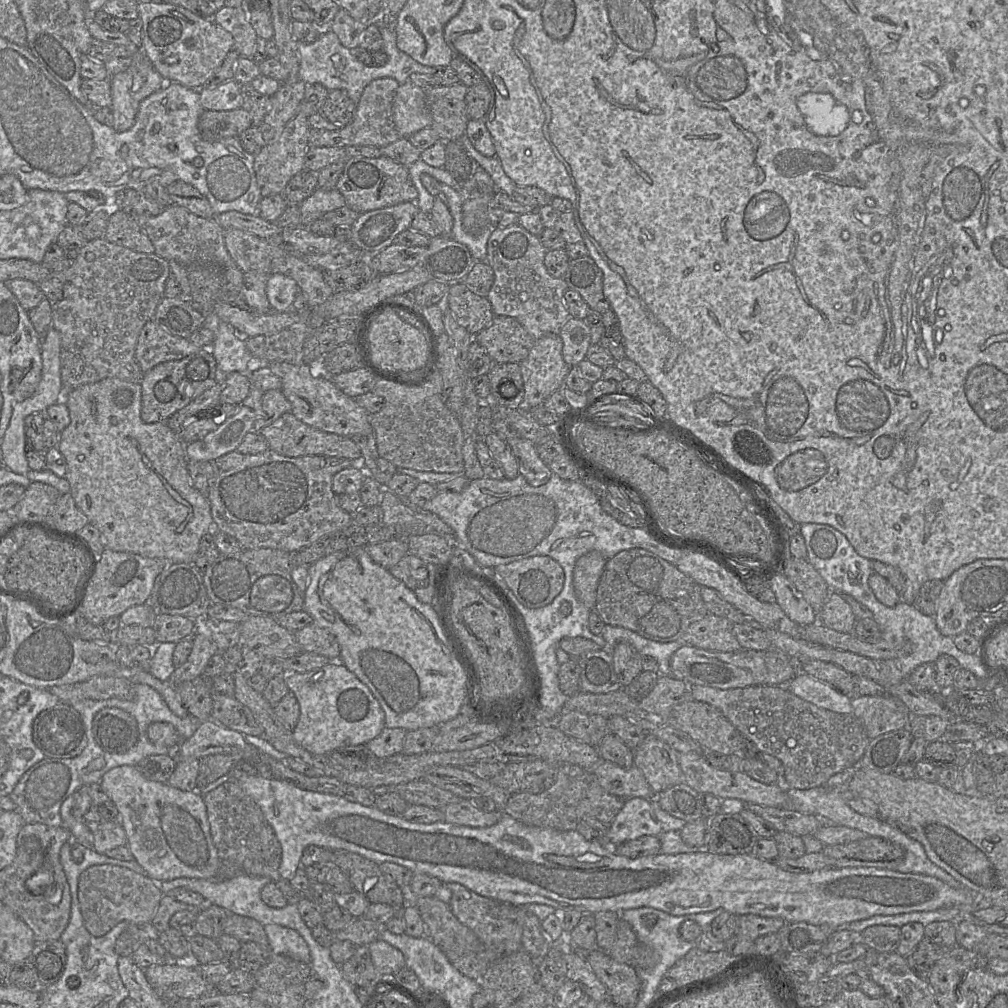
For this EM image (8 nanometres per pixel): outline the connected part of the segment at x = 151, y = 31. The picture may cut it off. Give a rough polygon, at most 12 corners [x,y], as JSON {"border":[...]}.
{"border":[[163,1],[140,2],[141,50],[166,82],[200,89],[231,33]]}

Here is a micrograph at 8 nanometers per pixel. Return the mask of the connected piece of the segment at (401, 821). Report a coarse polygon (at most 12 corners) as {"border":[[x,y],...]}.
{"border":[[241,775],[282,850],[346,850],[557,911],[724,910],[847,927],[982,908],[935,877],[632,859],[503,815],[414,823]]}

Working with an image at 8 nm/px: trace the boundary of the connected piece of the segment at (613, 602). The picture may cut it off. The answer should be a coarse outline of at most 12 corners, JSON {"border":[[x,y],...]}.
{"border":[[643,548],[607,559],[594,609],[656,642],[709,613],[701,585]]}

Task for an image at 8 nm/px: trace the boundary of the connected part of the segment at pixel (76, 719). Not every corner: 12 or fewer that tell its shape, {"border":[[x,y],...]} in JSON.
{"border":[[67,702],[38,714],[32,738],[46,757],[74,758],[87,745]]}

